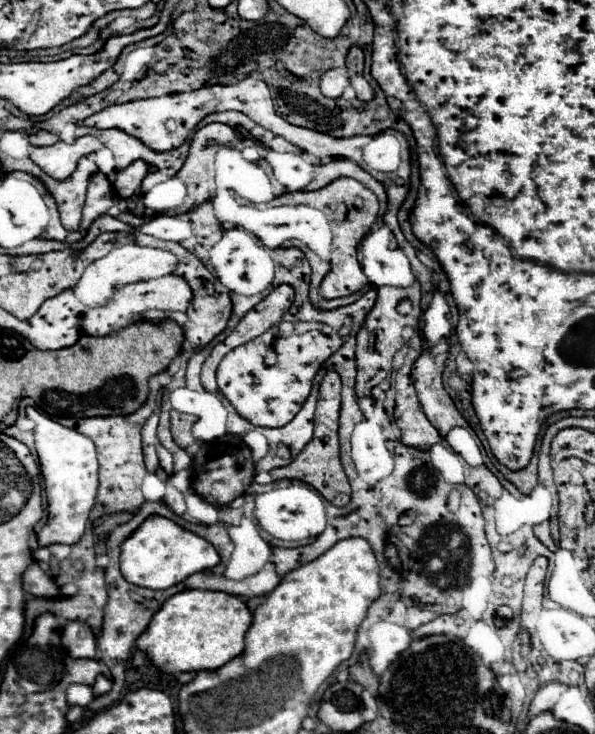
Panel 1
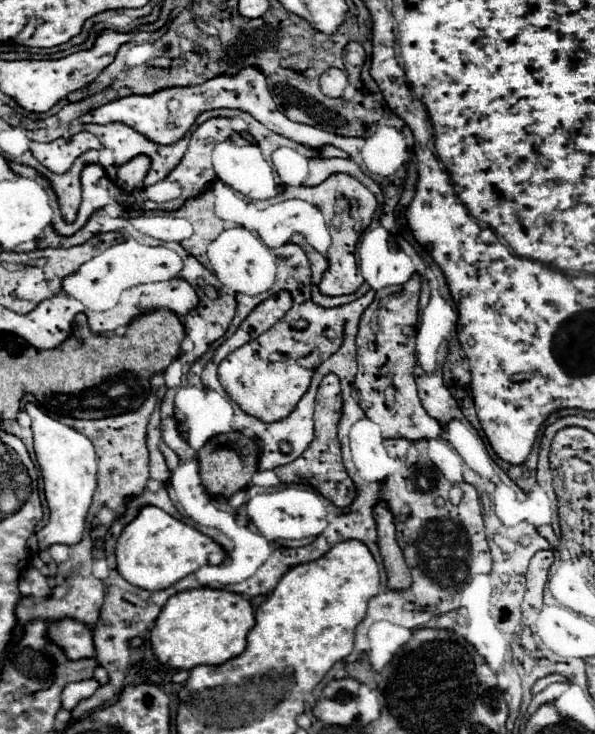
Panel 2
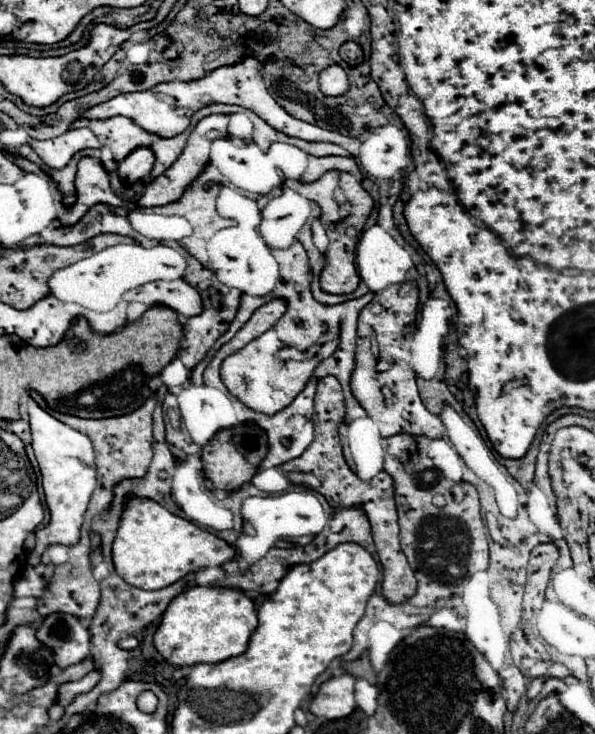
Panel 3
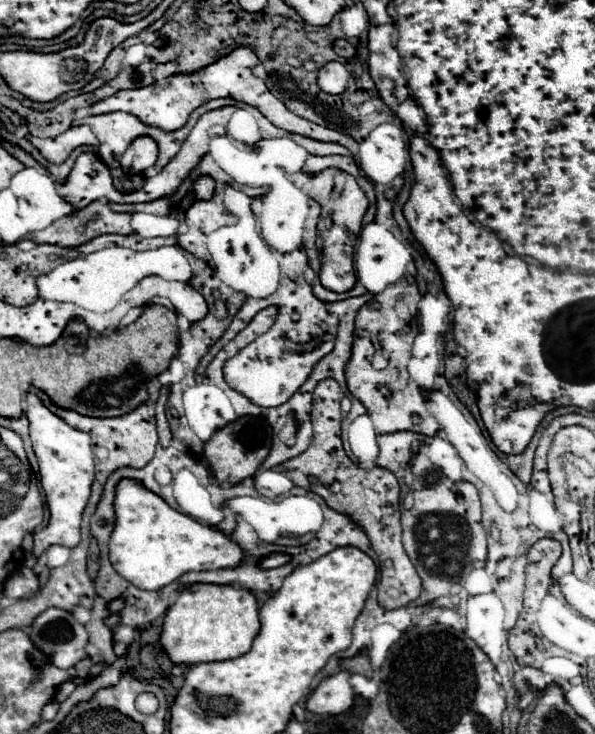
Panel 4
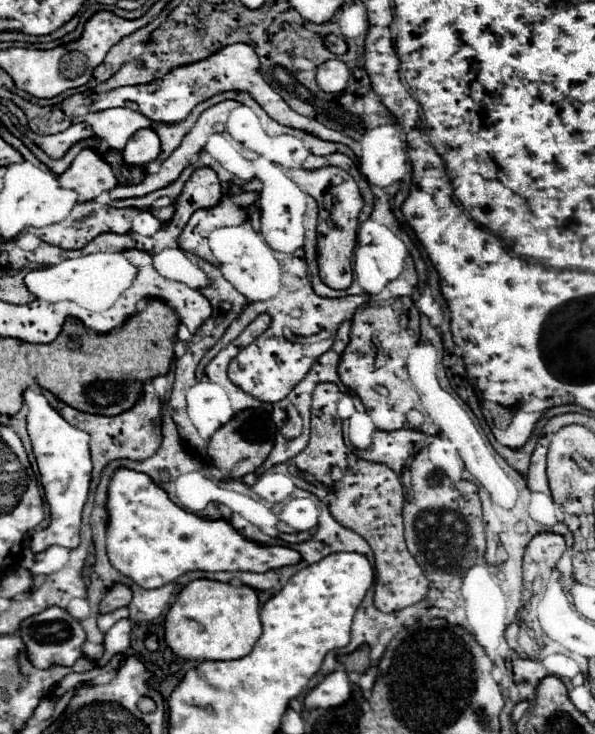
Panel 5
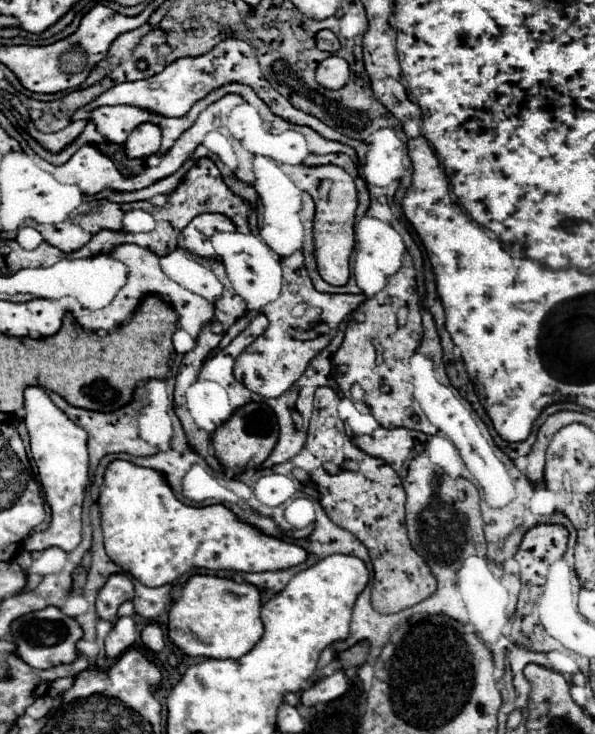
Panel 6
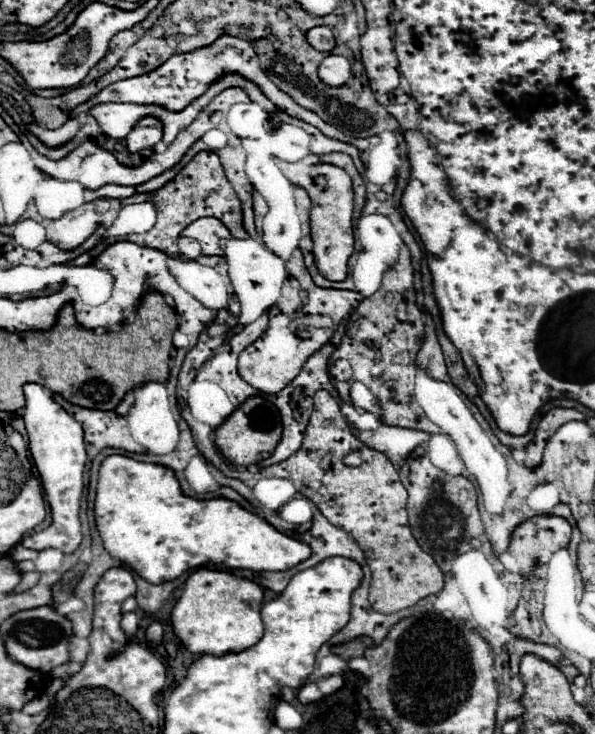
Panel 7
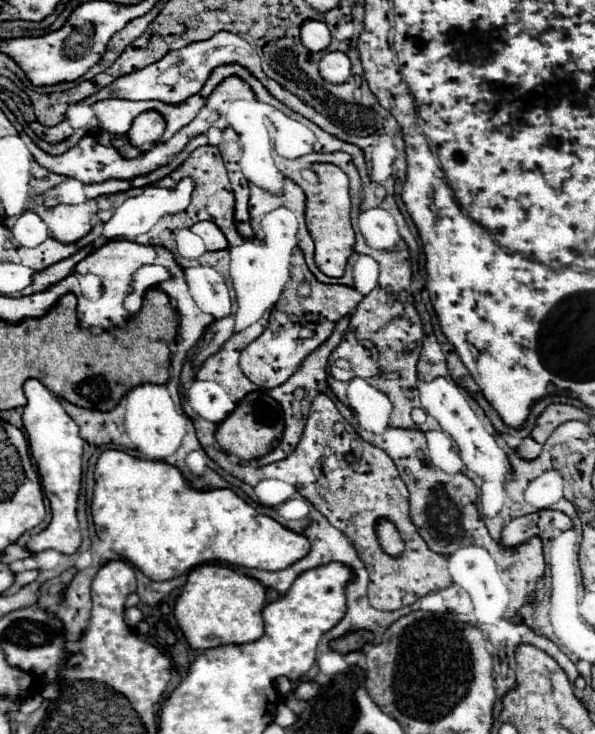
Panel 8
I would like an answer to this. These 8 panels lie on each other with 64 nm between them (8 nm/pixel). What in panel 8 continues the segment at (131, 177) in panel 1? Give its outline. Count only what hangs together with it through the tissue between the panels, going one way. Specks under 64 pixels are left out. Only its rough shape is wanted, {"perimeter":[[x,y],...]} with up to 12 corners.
{"perimeter":[[160,112],[134,118],[128,138],[134,146],[162,138],[166,122]]}

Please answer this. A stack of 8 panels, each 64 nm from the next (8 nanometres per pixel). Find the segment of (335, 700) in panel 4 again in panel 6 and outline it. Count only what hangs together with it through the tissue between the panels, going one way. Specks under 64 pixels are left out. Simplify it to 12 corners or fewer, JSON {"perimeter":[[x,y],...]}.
{"perimeter":[[344,672],[322,678],[304,690],[304,706],[342,696],[348,688]]}

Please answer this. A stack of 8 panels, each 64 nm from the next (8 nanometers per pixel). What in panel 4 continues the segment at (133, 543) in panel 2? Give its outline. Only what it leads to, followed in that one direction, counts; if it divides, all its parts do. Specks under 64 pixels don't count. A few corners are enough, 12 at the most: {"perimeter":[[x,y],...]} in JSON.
{"perimeter":[[118,482],[110,562],[142,590],[236,568],[230,536]]}

